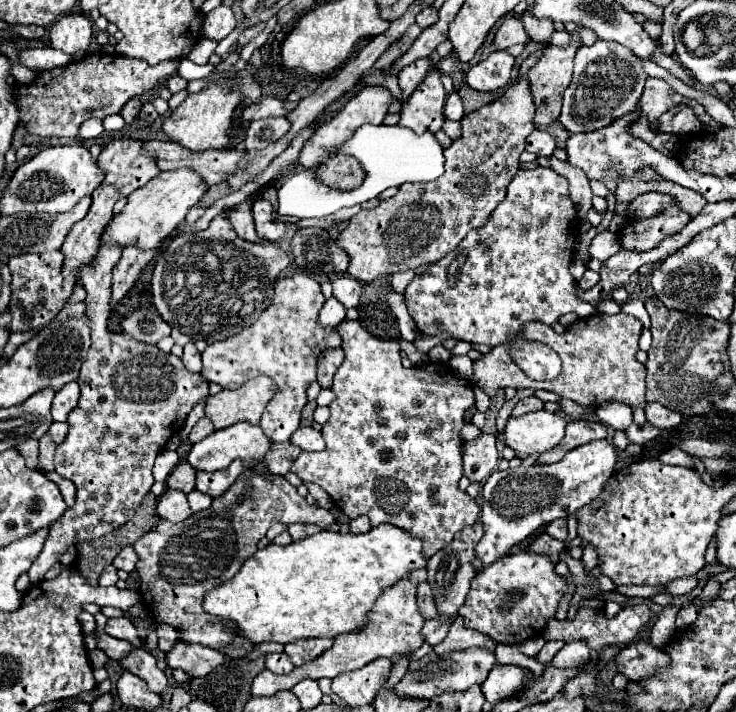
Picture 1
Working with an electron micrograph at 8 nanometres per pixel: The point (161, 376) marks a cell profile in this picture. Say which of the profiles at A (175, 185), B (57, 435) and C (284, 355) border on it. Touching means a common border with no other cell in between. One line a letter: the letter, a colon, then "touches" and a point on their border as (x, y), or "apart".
A: touches (110, 245)
B: touches (65, 434)
C: touches (205, 377)

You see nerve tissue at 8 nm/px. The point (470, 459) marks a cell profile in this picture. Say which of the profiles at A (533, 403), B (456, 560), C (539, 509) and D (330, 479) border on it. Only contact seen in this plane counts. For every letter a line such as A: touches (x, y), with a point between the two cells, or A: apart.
A: apart
B: apart
C: touches (489, 475)
D: touches (462, 458)

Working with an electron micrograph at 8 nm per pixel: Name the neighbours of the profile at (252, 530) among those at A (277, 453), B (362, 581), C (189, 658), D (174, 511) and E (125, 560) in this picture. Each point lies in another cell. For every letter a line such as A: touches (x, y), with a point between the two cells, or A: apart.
A: touches (277, 474)
B: touches (220, 585)
C: touches (200, 643)
D: touches (178, 521)
E: touches (136, 554)

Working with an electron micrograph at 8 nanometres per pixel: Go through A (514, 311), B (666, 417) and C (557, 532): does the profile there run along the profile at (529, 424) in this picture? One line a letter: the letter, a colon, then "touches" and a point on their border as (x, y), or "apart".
A: apart
B: apart
C: apart

